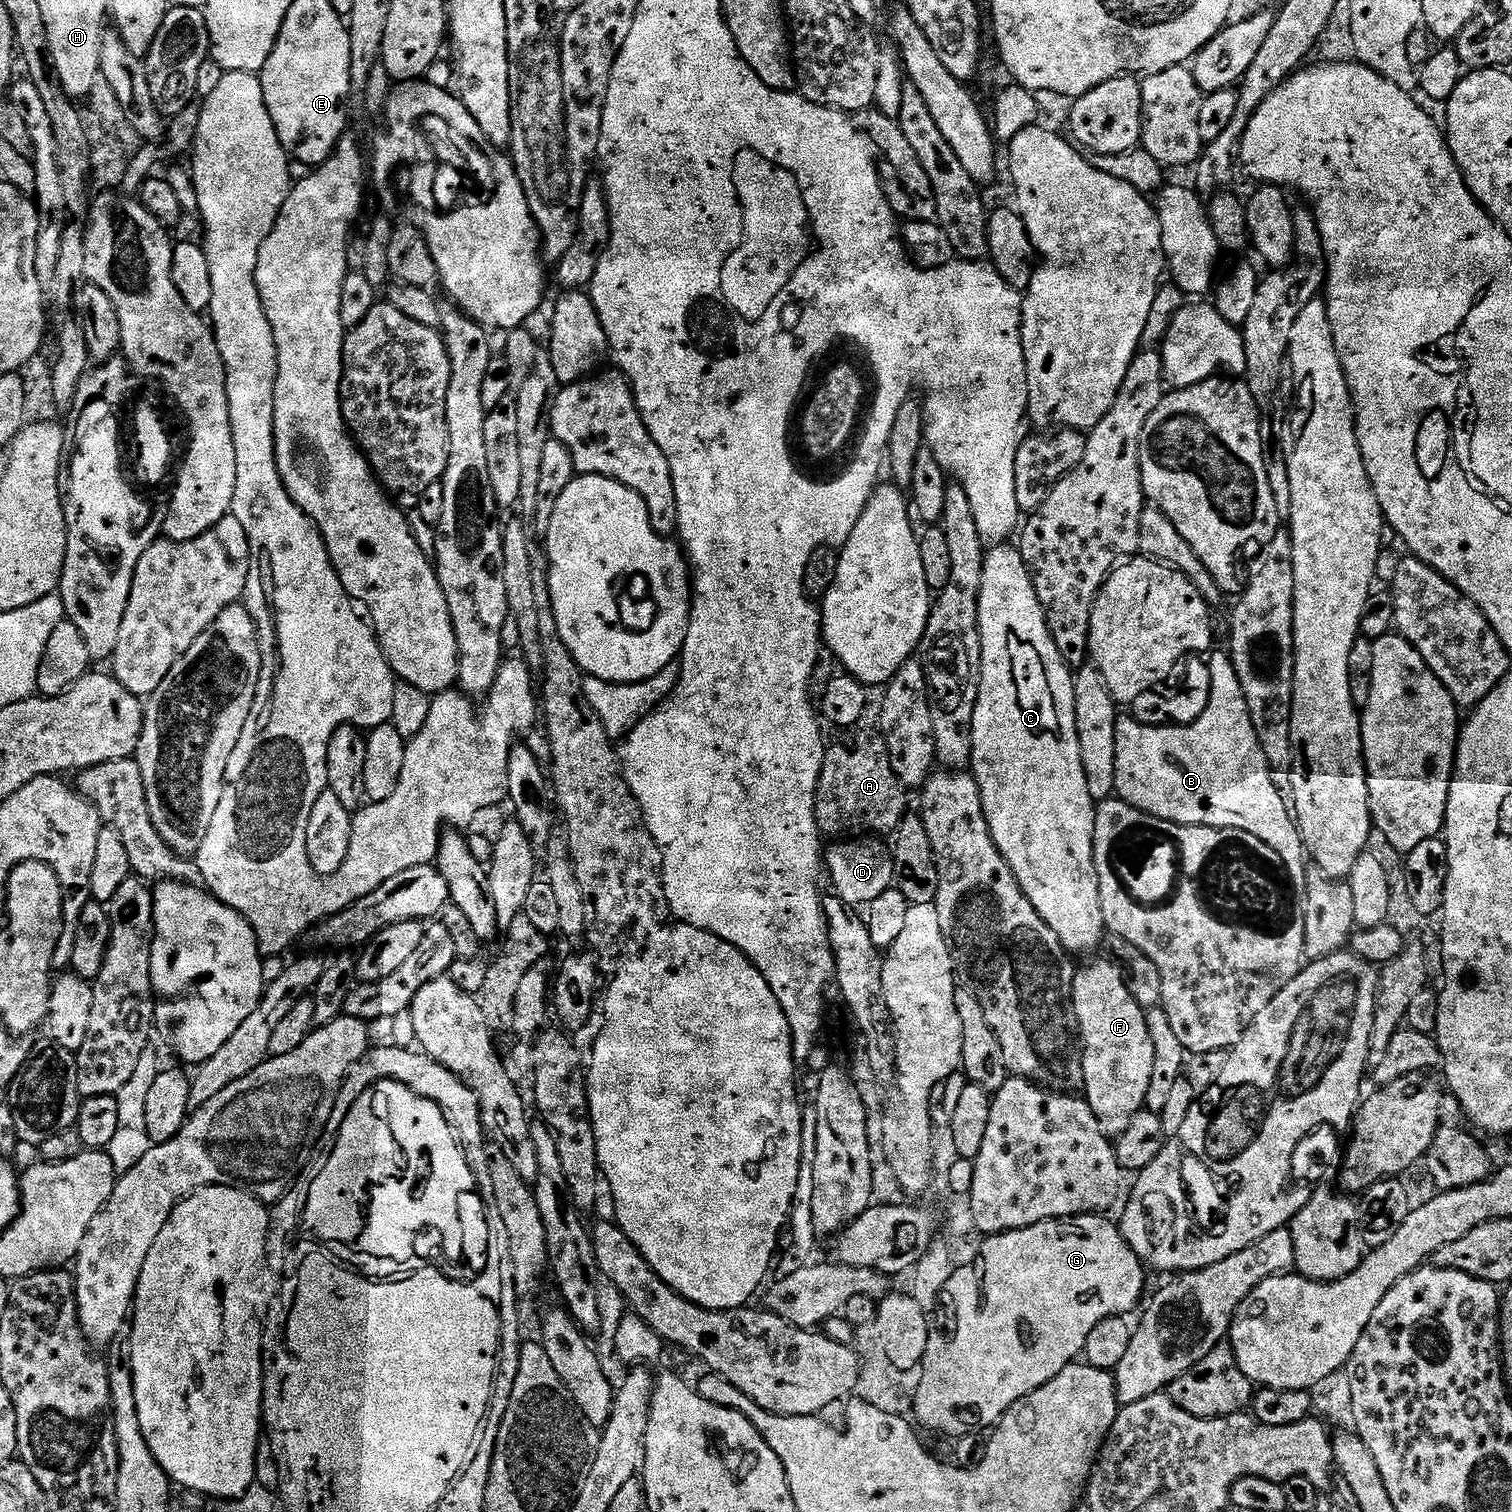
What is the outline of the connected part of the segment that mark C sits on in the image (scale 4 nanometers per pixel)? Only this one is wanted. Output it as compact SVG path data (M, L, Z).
M1001 542L989 547L984 554L984 573L982 588L978 594L978 626L980 627L980 693L974 706L974 722L972 723L972 759L970 771L976 777L980 787L982 806L986 814L988 829L996 849L1010 866L1018 886L1026 894L1026 898L1034 906L1034 910L1058 934L1060 944L1069 953L1092 952L1101 947L1106 936L1104 915L1102 914L1102 898L1098 890L1098 870L1094 862L1092 839L1096 825L1097 801L1090 798L1090 790L1086 786L1086 770L1082 770L1082 754L1078 746L1078 730L1076 729L1076 711L1074 710L1074 672L1068 663L1058 654L1058 646L1054 646L1054 638L1048 629L1044 617L1044 608L1040 604L1038 594L1032 585L1026 562L1022 558L1019 547L1011 543Z

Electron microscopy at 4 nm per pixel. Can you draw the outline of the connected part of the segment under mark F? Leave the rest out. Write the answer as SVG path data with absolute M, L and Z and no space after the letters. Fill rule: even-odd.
M1103 959L1072 976L1072 1009L1076 1015L1076 1027L1082 1049L1082 1096L1098 1118L1098 1126L1105 1136L1115 1138L1123 1134L1126 1126L1130 1126L1130 1118L1145 1111L1146 1094L1150 1090L1150 1078L1154 1074L1154 1042L1150 1042L1145 1009L1140 1008L1138 1002L1134 1002L1119 967L1111 959Z

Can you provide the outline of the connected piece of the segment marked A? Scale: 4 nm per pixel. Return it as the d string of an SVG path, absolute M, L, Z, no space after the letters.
M876 730L859 732L855 733L857 736L849 744L836 744L833 748L831 745L824 754L816 787L816 824L825 837L844 838L849 834L895 833L910 808L908 807L909 793L898 778L898 774L894 774L894 766L890 766L890 754L886 750L884 737Z

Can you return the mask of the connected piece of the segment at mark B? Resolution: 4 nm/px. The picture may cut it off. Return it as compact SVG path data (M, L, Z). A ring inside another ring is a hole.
M1224 650L1215 652L1210 656L1210 698L1206 702L1206 710L1202 710L1202 714L1192 724L1157 726L1144 724L1135 718L1117 719L1116 792L1119 799L1125 800L1130 806L1166 822L1246 830L1246 834L1262 838L1262 842L1266 842L1266 846L1270 846L1270 850L1282 858L1293 893L1302 896L1305 892L1308 860L1300 831L1296 828L1293 813L1286 803L1285 793L1278 791L1272 781L1273 771L1262 754L1258 734L1254 734L1254 722L1250 722L1250 710L1242 694L1242 682L1238 682L1238 674L1232 665L1232 657Z

